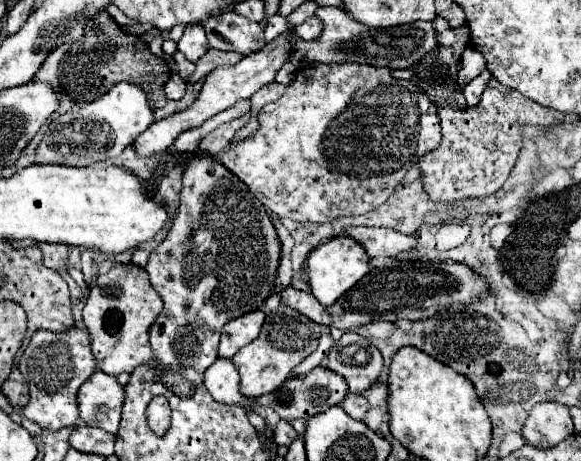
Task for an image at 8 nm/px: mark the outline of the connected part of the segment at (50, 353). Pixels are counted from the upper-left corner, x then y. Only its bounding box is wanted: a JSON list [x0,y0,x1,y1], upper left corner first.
[19,327,97,431]

